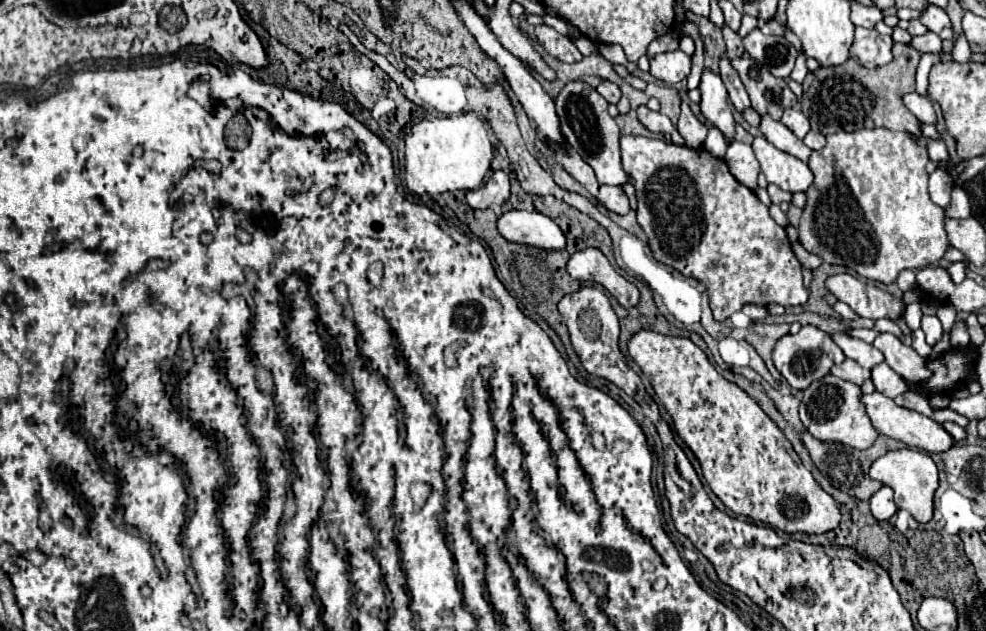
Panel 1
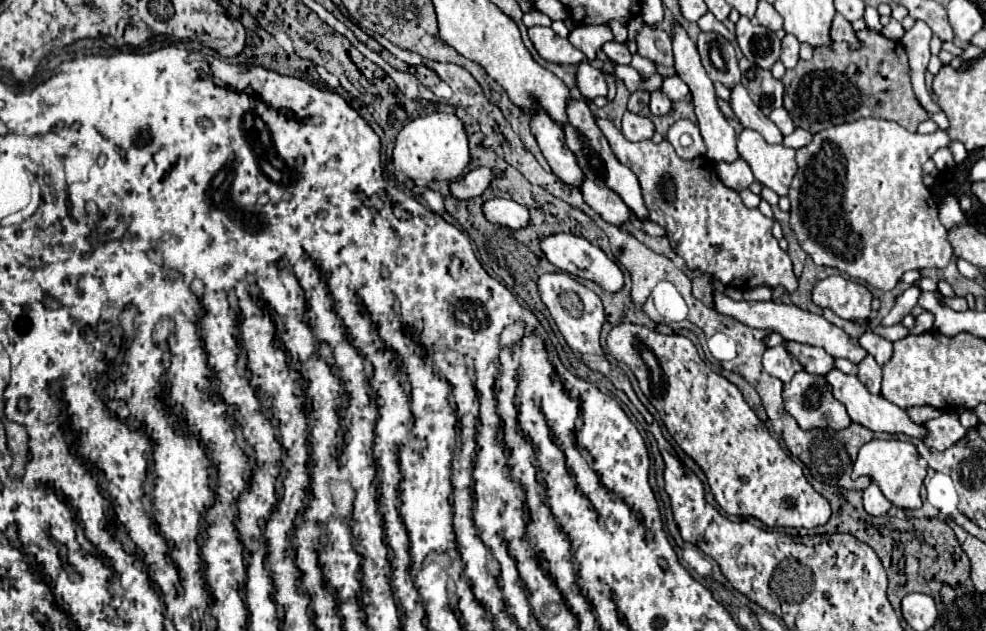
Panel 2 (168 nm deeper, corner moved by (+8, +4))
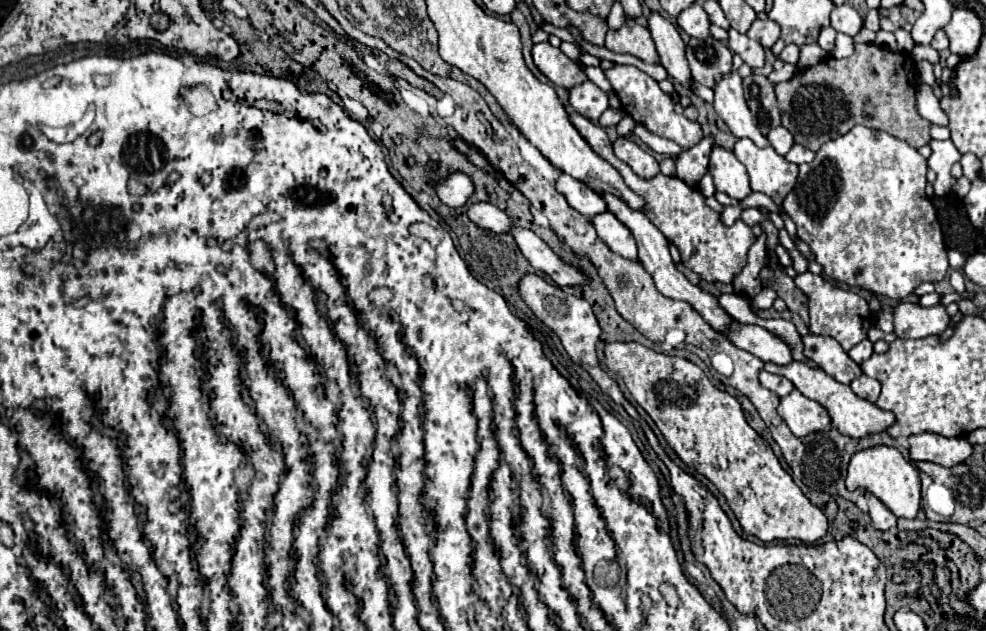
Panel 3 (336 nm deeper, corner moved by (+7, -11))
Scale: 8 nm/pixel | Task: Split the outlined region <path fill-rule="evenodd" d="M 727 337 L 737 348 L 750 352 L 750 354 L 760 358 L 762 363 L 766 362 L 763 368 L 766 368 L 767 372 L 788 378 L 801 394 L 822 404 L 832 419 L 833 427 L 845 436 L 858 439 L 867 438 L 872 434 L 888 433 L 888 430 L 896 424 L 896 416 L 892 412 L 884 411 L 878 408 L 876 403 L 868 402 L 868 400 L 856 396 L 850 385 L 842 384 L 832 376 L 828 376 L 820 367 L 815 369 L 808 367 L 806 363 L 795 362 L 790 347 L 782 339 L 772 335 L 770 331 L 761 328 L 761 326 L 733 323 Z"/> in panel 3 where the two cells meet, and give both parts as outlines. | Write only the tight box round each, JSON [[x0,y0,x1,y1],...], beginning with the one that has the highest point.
[[727,323,794,367],[763,361,896,439]]

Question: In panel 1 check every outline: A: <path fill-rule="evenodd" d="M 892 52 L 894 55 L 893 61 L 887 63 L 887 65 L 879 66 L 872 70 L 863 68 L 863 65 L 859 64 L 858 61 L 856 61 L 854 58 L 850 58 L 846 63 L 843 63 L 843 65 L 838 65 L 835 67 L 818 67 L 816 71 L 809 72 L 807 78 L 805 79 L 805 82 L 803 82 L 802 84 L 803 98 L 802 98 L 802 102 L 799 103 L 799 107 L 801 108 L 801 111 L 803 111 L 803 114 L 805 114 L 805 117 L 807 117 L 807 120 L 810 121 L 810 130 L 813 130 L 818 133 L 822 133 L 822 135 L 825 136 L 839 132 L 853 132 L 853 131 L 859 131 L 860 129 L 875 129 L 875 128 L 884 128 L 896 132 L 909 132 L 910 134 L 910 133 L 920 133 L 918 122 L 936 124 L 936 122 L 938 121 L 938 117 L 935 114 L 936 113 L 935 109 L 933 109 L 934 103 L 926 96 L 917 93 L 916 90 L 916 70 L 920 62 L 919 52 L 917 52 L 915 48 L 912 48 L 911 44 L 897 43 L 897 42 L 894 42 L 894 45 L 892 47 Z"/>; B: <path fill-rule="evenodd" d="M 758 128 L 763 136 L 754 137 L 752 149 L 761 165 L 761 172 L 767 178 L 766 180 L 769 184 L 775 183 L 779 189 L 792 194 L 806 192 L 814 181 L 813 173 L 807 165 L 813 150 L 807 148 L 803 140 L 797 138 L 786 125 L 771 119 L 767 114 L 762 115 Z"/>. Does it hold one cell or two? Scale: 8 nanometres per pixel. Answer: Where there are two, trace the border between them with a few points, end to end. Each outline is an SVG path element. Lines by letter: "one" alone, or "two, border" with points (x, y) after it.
A: two, border (916, 90), (907, 92), (901, 100), (918, 121)
B: two, border (763, 136), (781, 150), (796, 156), (806, 164)

